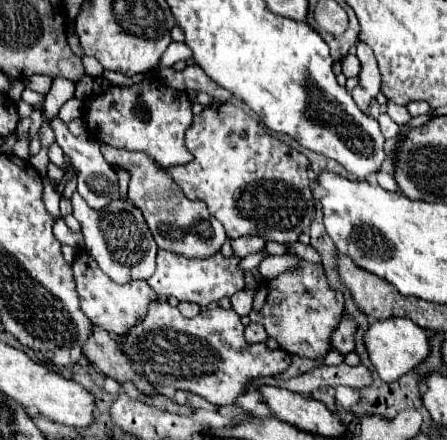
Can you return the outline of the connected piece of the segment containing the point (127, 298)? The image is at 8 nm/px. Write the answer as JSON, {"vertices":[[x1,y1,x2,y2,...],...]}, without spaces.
{"vertices":[[83,250,77,252,75,262,73,262,73,274,77,282,77,292,81,298,81,310,85,316,95,324,101,326,107,332,113,332,117,336,127,334,127,330,133,328,133,324,141,322,147,314,147,308,153,300,157,300,157,292,143,280,131,280,127,284,117,284,113,282,99,266,93,262,93,258]]}

